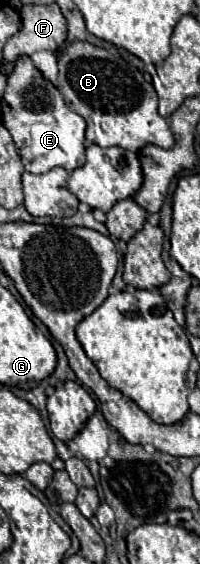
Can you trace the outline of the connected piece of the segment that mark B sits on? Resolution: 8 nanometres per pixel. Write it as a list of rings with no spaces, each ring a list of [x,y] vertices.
[[[75,41],[59,53],[59,91],[69,109],[79,113],[87,121],[87,141],[99,147],[123,147],[129,151],[141,151],[145,145],[157,145],[161,149],[173,147],[173,133],[169,131],[167,121],[157,113],[157,93],[153,85],[143,77],[139,69],[125,63],[123,59],[113,57],[109,51],[95,47],[91,43]]]

